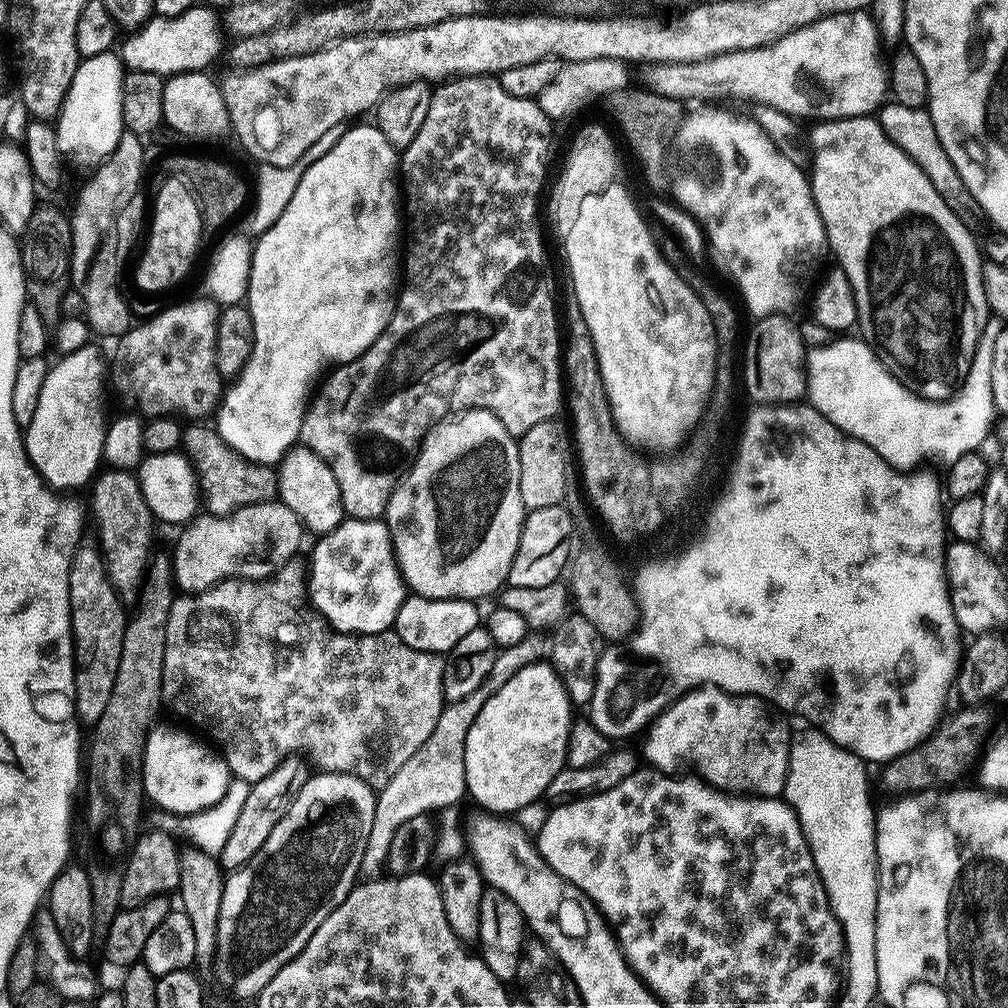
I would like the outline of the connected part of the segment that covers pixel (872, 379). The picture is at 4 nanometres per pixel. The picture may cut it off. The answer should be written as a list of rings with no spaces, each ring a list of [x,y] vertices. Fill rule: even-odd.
[[[848,338],[835,339],[831,344],[807,353],[807,399],[811,407],[834,422],[834,426],[866,442],[887,464],[910,470],[919,465],[916,463],[927,452],[974,452],[990,436],[989,429],[987,432],[980,428],[980,416],[972,409],[980,404],[978,393],[967,396],[960,390],[951,400],[926,400],[891,376],[888,367],[863,339],[844,339]]]

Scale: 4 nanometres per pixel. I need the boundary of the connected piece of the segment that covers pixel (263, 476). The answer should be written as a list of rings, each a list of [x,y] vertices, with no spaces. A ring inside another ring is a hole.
[[[192,422],[187,425],[192,434],[182,434],[190,438],[200,438],[202,448],[212,448],[212,454],[216,454],[216,460],[212,460],[212,470],[208,470],[206,486],[198,486],[201,497],[208,499],[207,511],[213,516],[224,516],[237,508],[245,508],[251,504],[260,504],[264,500],[274,500],[278,496],[278,476],[267,464],[256,464],[248,460],[238,450],[234,450],[229,444],[222,448],[218,438],[214,438],[217,432],[215,427],[208,427],[204,422]]]

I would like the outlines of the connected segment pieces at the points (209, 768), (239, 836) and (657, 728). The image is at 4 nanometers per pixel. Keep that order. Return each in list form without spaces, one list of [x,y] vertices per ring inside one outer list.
[[[162,724],[149,732],[144,747],[144,795],[151,803],[153,800],[158,807],[165,808],[168,812],[205,812],[228,789],[228,764],[207,743],[199,744],[191,736],[191,731],[183,732],[180,728]]]
[[[301,759],[284,760],[269,776],[255,781],[249,787],[246,802],[234,821],[234,830],[230,830],[230,838],[226,838],[226,846],[222,846],[218,857],[220,867],[225,873],[231,874],[242,866],[246,866],[246,862],[250,862],[250,858],[254,858],[254,854],[262,850],[262,842],[270,838],[270,830],[278,826],[278,822],[292,805],[292,799],[295,798],[306,779],[306,771],[304,772],[304,766],[299,760]]]
[[[715,686],[693,688],[669,704],[647,729],[648,741],[644,744],[647,763],[657,770],[670,770],[679,760],[689,760],[696,764],[695,771],[713,788],[743,790],[753,796],[776,798],[784,791],[794,735],[793,729],[788,729],[783,719],[787,720],[779,711],[773,710],[768,701],[758,696],[723,692]]]

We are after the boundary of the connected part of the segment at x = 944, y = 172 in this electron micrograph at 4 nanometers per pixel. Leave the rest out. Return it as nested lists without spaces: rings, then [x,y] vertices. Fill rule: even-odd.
[[[888,102],[879,109],[878,123],[880,129],[930,178],[930,186],[938,190],[938,194],[956,212],[956,216],[973,234],[980,234],[985,231],[985,214],[978,206],[974,194],[966,190],[966,182],[962,182],[962,174],[954,170],[954,162],[950,162],[950,154],[942,147],[942,141],[938,139],[938,130],[934,130],[934,122],[930,118],[927,107],[915,108],[914,106],[902,106],[895,102]],[[985,224],[985,228],[984,228]],[[981,231],[981,232],[980,232]]]

